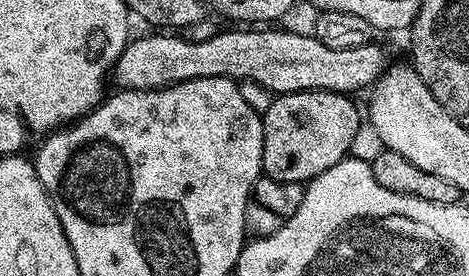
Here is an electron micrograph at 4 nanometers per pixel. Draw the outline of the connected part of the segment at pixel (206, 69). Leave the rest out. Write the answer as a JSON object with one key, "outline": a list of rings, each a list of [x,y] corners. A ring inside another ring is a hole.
{"outline":[[[227,29],[220,30],[218,35],[209,37],[209,41],[189,41],[184,39],[179,33],[147,33],[144,39],[132,38],[126,49],[121,53],[121,57],[115,62],[115,70],[113,72],[113,79],[119,82],[120,88],[129,91],[158,91],[160,87],[170,87],[173,83],[184,83],[190,79],[200,79],[201,77],[225,77],[232,78],[236,81],[250,81],[252,83],[259,83],[266,91],[270,91],[275,95],[288,95],[289,93],[297,93],[298,91],[338,91],[340,93],[355,93],[351,91],[359,91],[370,88],[378,79],[383,76],[384,71],[389,66],[387,60],[387,51],[379,44],[379,41],[372,41],[365,45],[357,45],[357,49],[329,49],[329,45],[321,45],[321,41],[317,41],[314,34],[307,33],[307,35],[298,35],[295,31],[275,31],[279,29],[231,29],[235,31],[227,31]]]}

